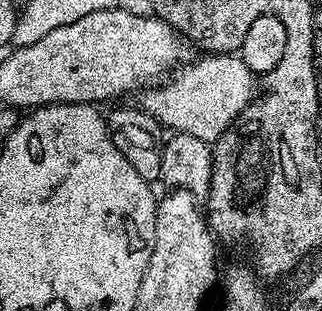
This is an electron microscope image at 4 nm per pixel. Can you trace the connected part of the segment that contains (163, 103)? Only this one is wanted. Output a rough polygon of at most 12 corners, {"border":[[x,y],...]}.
{"border":[[239,54],[185,62],[143,92],[169,132],[211,145],[254,99]]}

